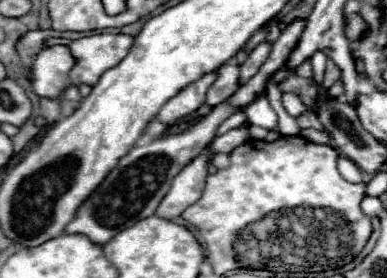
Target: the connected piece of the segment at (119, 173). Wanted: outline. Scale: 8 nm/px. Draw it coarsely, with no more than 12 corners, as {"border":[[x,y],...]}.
{"border":[[294,20],[260,72],[196,126],[134,146],[66,234],[106,244],[156,212],[172,178],[244,110],[304,28]]}

